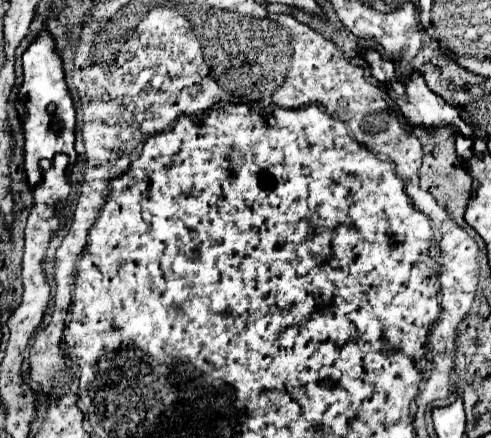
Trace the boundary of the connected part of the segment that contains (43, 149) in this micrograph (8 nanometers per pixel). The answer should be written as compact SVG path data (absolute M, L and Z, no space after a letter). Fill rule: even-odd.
M42 30L40 36L30 44L30 48L22 56L24 62L24 82L20 86L20 92L24 92L24 106L26 114L22 118L22 130L24 130L24 172L26 182L30 188L40 184L42 174L38 162L44 158L54 158L58 150L74 150L74 106L68 92L68 86L64 82L62 72L62 60L54 50L54 40L50 32Z

